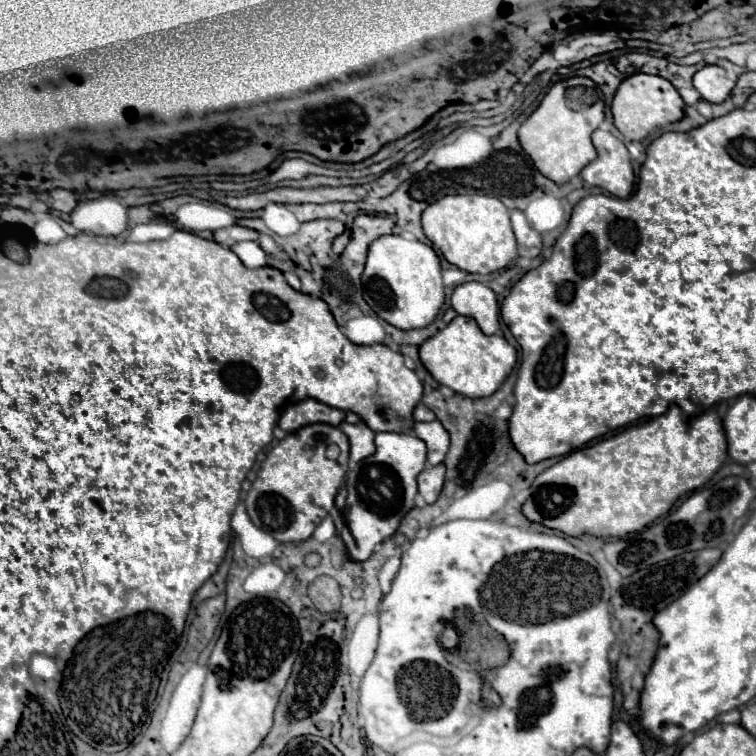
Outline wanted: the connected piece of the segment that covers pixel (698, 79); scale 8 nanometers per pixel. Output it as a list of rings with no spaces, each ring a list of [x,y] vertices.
[[[703,66],[693,76],[693,86],[701,94],[701,98],[713,104],[723,102],[731,94],[735,82],[737,82],[737,76],[723,70],[721,66]]]

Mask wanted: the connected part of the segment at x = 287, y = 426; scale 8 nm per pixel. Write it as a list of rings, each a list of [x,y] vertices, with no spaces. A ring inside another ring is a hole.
[[[305,398],[295,404],[291,404],[279,418],[279,428],[285,432],[295,432],[301,426],[325,422],[331,426],[339,426],[345,418],[343,410],[337,410],[333,406],[327,406],[315,398]]]

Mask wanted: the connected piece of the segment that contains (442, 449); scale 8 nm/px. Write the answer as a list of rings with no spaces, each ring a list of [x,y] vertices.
[[[415,422],[413,434],[427,444],[427,464],[437,466],[449,450],[449,434],[439,422]]]

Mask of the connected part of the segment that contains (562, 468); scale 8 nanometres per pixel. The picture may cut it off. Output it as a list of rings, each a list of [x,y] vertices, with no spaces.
[[[677,406],[655,416],[643,424],[629,426],[619,434],[599,440],[583,450],[573,450],[563,460],[541,472],[531,484],[531,500],[523,504],[521,512],[529,522],[561,530],[567,536],[595,536],[595,538],[623,538],[641,532],[659,516],[667,514],[677,498],[703,486],[727,458],[727,440],[717,412],[709,410],[695,420],[683,422]]]

